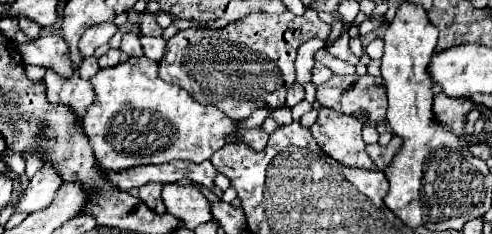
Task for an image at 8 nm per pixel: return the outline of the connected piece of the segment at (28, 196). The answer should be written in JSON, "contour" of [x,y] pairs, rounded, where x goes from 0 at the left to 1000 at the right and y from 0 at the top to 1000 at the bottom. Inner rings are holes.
{"contour":[[[85,709],[81,735],[61,769],[49,829],[37,846],[33,906],[73,906],[106,872],[118,803],[126,795],[126,761],[114,744],[106,709]]]}

